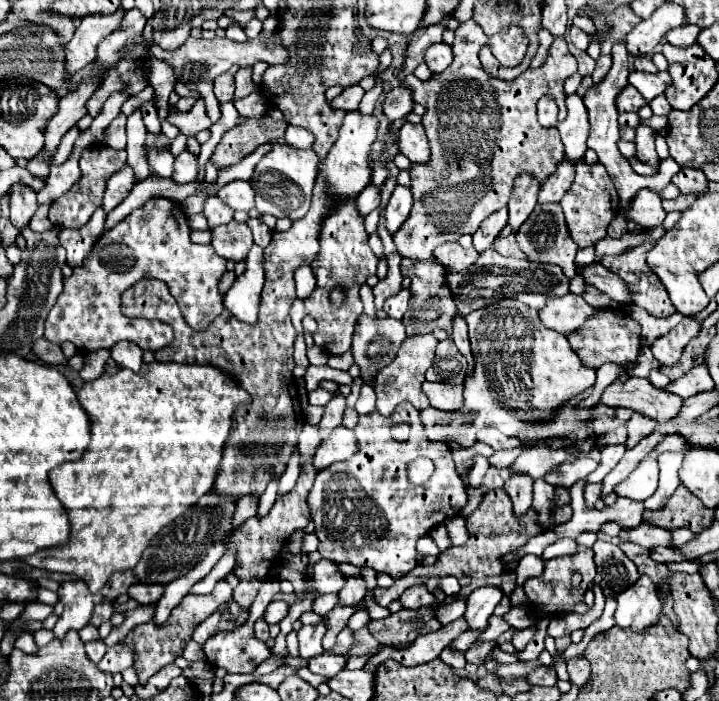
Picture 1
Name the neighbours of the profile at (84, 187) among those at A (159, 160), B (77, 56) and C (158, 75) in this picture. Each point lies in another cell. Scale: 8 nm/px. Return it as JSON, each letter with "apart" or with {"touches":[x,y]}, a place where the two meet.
{"A":"apart","B":"apart","C":"apart"}

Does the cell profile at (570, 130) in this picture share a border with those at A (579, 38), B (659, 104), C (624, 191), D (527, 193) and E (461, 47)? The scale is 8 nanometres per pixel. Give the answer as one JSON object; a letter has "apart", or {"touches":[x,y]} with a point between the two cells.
{"A":"apart","B":"apart","C":{"touches":[588,121]},"D":"apart","E":{"touches":[561,141]}}

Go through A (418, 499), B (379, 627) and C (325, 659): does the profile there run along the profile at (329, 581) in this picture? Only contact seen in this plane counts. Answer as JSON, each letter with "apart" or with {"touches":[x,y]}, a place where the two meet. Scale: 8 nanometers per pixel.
{"A":{"touches":[331,560]},"B":"apart","C":"apart"}

